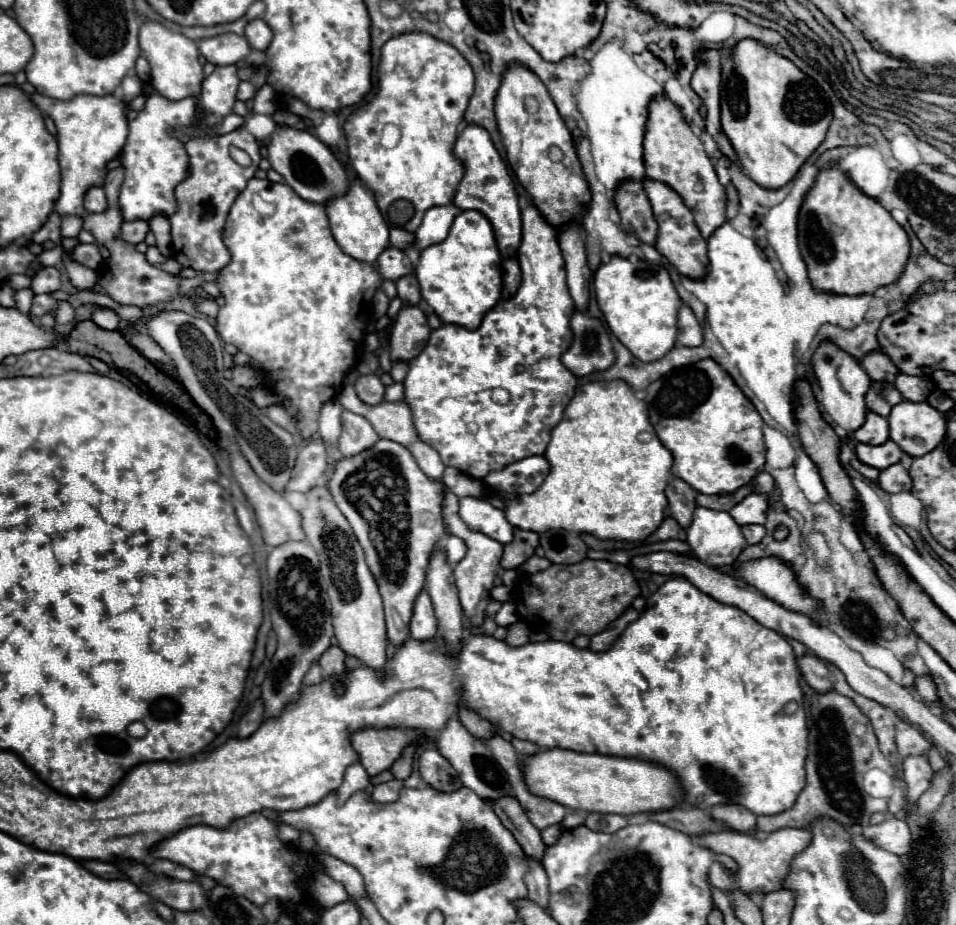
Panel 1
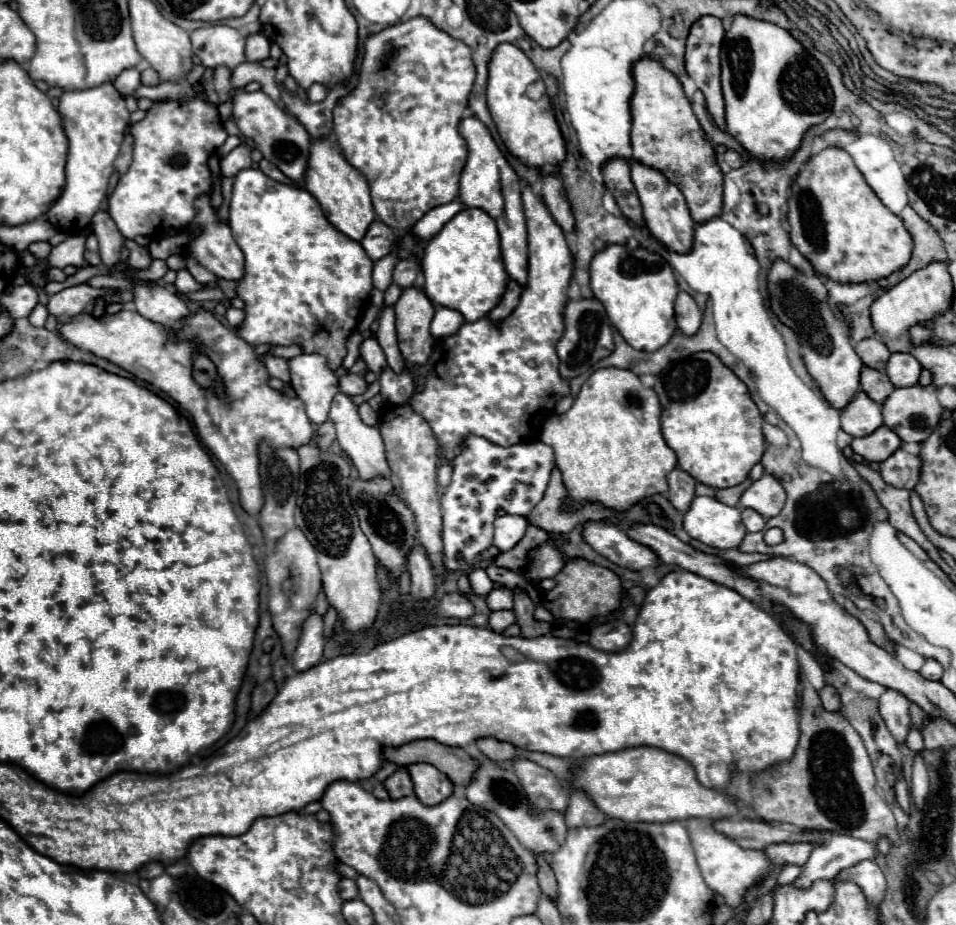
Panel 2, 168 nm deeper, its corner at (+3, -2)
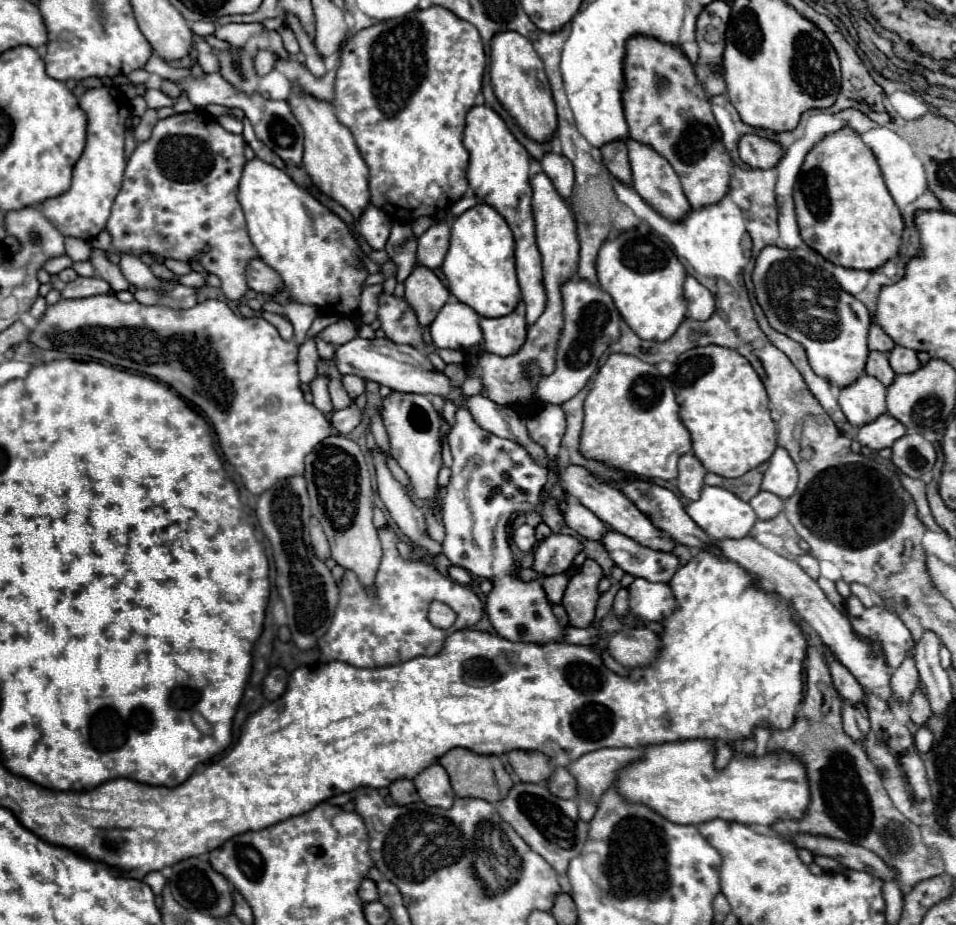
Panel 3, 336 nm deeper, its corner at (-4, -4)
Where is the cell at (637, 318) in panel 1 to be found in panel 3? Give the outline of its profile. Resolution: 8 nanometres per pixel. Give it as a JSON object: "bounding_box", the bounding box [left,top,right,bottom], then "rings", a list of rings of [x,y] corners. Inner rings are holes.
{"bounding_box":[596,229,686,341],"rings":[[[634,229],[608,239],[598,253],[596,269],[600,289],[610,293],[622,319],[640,339],[666,341],[686,319],[686,299],[682,293],[686,269],[674,251],[652,233],[640,233]]]}

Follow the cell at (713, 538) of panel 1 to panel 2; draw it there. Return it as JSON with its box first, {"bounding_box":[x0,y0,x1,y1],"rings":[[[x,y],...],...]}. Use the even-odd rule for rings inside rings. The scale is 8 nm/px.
{"bounding_box":[683,495,747,549],"rings":[[[707,495],[693,499],[689,511],[683,515],[683,529],[693,539],[719,549],[739,547],[747,533],[737,507],[719,503]]]}

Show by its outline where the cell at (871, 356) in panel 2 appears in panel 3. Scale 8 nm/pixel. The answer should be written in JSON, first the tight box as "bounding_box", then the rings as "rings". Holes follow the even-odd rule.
{"bounding_box":[868,323,894,355],"rings":[[[872,323],[870,335],[868,335],[868,349],[888,355],[894,349],[894,341],[890,341],[890,337],[886,333],[882,333],[882,329],[876,323]]]}

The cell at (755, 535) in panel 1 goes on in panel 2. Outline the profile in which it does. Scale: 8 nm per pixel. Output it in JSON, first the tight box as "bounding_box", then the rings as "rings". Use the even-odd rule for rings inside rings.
{"bounding_box":[741,507,765,533],"rings":[[[741,507],[741,517],[743,517],[743,523],[747,527],[747,531],[755,533],[755,531],[763,531],[765,527],[765,519],[757,513],[757,511],[751,511],[749,507]]]}

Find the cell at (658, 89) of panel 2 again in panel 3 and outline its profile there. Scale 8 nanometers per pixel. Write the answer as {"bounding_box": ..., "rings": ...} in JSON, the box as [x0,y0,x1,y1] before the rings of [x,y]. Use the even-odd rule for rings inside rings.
{"bounding_box":[622,35,732,209],"rings":[[[636,35],[626,43],[624,77],[626,89],[622,101],[630,137],[652,147],[672,165],[692,209],[722,201],[730,191],[732,159],[720,145],[720,129],[714,121],[710,101],[688,57],[678,47]]]}

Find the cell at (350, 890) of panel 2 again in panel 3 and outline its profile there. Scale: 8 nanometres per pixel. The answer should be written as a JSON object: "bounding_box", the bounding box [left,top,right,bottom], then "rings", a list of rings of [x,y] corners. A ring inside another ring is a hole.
{"bounding_box":[358,879,378,903],"rings":[[[364,879],[360,889],[358,889],[358,897],[364,901],[364,903],[370,903],[370,901],[376,901],[378,899],[378,891],[376,891],[376,883],[370,881],[370,879]]]}

